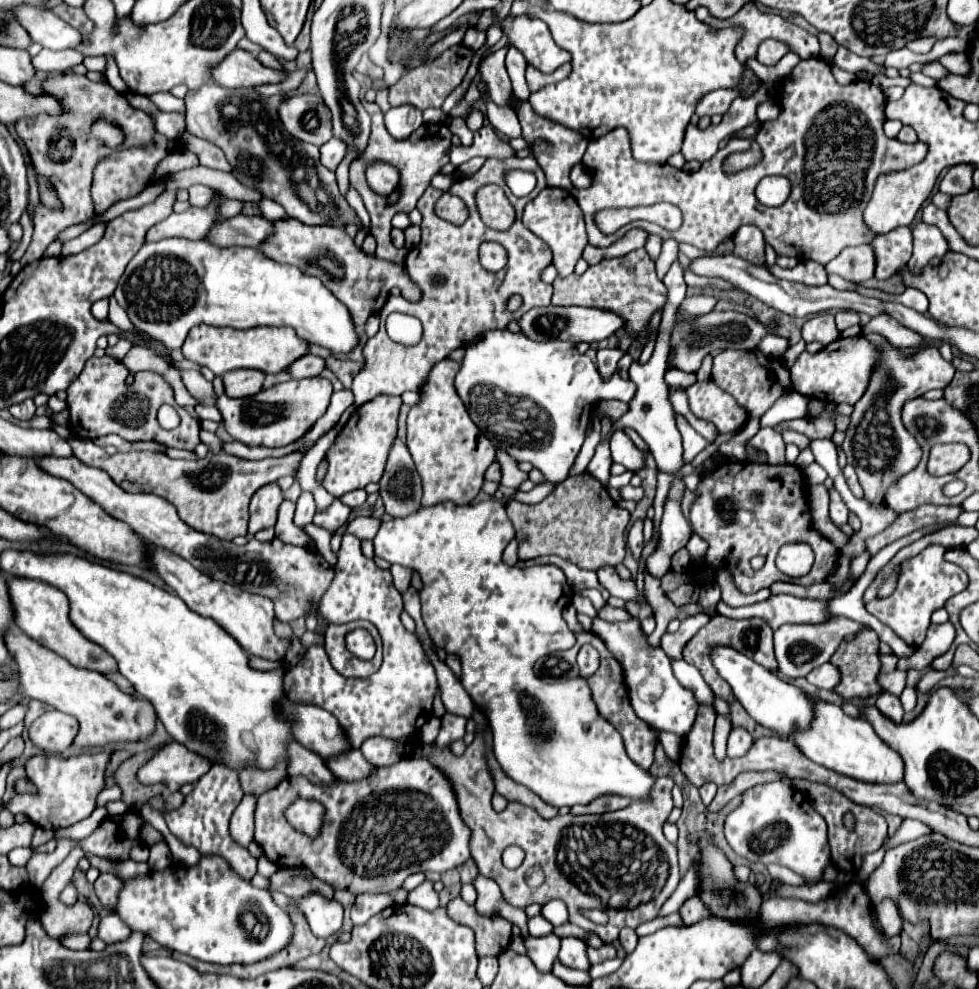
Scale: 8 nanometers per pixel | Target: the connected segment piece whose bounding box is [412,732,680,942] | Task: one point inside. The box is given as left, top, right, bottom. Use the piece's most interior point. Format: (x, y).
(620, 862)

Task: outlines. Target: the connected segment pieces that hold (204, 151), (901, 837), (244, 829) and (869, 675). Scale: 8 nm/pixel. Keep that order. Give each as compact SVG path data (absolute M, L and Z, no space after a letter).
M184 132L182 144L184 144L186 150L198 154L198 160L200 160L202 166L218 168L218 170L224 170L224 172L232 172L232 166L228 164L224 152L222 152L220 148L216 148L214 144L206 142L206 140L198 140L198 138L192 136L190 132Z
M904 820L902 826L898 828L898 832L884 842L884 848L892 848L896 844L910 842L910 840L916 840L916 838L926 836L926 834L932 834L932 832L934 830L930 826L926 826L926 824L922 824L920 820Z
M244 794L242 802L236 806L232 820L230 820L230 834L236 842L242 842L242 846L248 846L254 836L254 810L256 810L258 798L252 794Z
M864 630L854 642L842 642L832 654L830 662L840 670L840 684L834 688L844 700L864 700L880 692L878 674L880 660L876 652L878 634L874 630Z

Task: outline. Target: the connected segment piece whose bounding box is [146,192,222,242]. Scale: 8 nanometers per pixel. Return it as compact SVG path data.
M214 192L214 198L204 208L188 208L182 214L170 214L162 222L154 224L148 234L146 242L176 236L176 238L188 238L188 240L206 240L210 228L220 222L220 192Z

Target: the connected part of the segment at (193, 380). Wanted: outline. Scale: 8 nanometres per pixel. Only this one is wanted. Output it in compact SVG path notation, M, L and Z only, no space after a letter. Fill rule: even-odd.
M180 370L180 378L182 378L186 390L194 398L202 400L202 404L206 404L206 406L212 406L214 404L212 400L214 400L216 394L212 390L212 384L198 370Z

